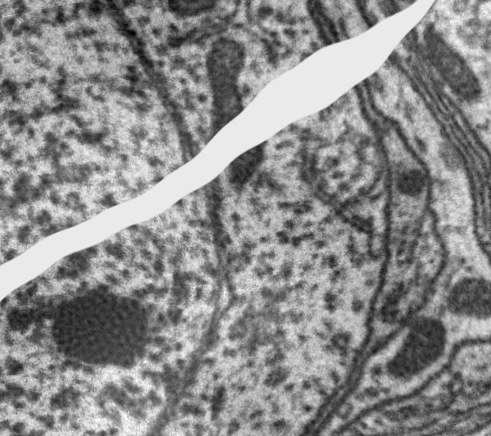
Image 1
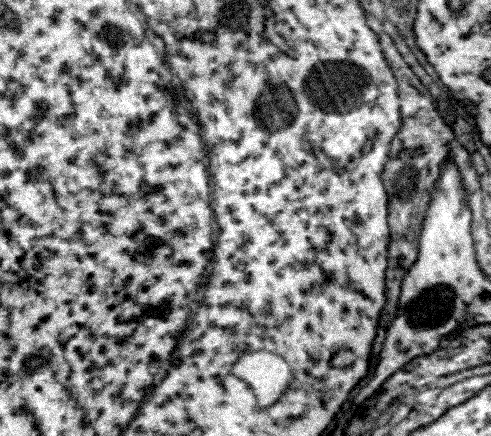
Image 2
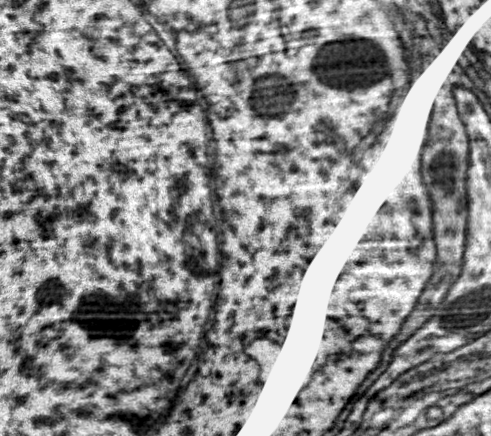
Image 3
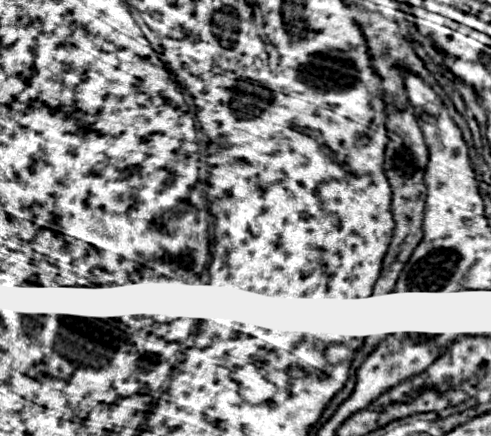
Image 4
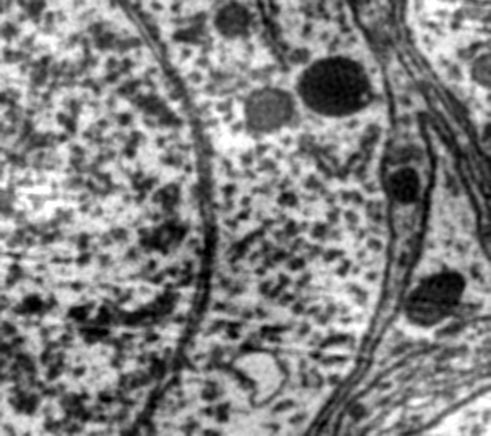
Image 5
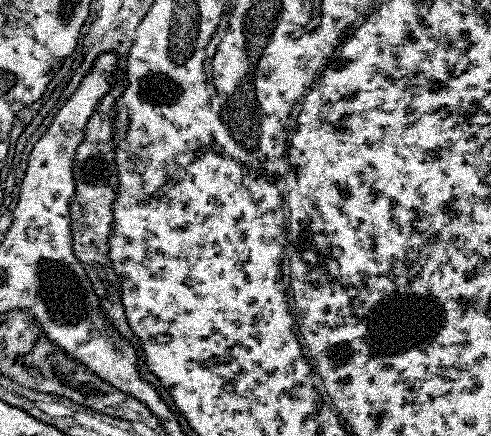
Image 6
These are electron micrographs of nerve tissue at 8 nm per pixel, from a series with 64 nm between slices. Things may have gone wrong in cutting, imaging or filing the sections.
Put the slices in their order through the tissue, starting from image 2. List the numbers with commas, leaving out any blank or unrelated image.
2, 5, 3, 4, 6, 1

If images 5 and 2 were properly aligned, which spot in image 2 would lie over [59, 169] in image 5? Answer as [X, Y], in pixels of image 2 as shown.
[57, 171]

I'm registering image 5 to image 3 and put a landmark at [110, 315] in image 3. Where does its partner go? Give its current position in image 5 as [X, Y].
[92, 323]

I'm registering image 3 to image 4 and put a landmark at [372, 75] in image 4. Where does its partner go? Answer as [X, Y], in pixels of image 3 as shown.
[396, 69]

